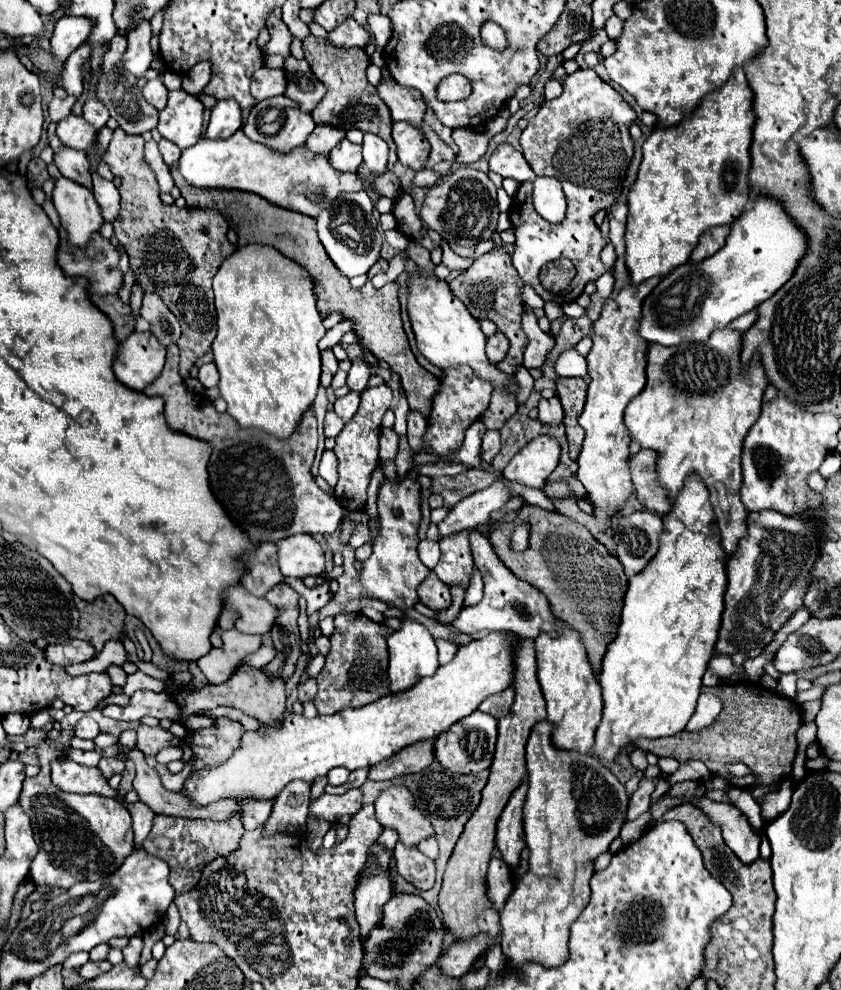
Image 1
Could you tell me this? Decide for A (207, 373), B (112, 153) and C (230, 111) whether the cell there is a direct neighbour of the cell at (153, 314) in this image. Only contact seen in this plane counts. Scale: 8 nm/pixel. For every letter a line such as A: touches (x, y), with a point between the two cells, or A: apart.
A: apart
B: touches (169, 309)
C: apart

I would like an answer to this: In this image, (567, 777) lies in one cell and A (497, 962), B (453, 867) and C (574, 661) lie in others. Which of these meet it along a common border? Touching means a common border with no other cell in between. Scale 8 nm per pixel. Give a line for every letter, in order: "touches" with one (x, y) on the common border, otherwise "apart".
A: touches (502, 954)
B: touches (525, 746)
C: touches (557, 746)

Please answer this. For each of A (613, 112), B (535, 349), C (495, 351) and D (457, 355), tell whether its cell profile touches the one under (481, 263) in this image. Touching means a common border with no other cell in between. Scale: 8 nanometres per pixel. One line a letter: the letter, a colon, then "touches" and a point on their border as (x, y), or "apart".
A: touches (517, 271)
B: touches (525, 346)
C: touches (509, 344)
D: touches (461, 301)

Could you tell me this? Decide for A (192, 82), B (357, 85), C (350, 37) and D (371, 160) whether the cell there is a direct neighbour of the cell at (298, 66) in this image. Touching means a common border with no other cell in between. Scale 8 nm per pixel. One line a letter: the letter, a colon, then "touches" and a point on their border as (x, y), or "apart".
A: apart
B: touches (319, 81)
C: apart
D: apart

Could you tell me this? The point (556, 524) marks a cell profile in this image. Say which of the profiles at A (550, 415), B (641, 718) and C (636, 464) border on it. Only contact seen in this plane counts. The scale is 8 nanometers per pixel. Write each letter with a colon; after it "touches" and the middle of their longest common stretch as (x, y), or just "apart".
A: apart
B: touches (617, 628)
C: apart

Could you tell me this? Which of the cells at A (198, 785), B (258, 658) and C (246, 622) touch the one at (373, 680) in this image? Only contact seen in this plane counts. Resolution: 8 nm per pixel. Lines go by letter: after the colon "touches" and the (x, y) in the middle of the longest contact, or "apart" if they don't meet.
A: touches (353, 708)
B: apart
C: apart

